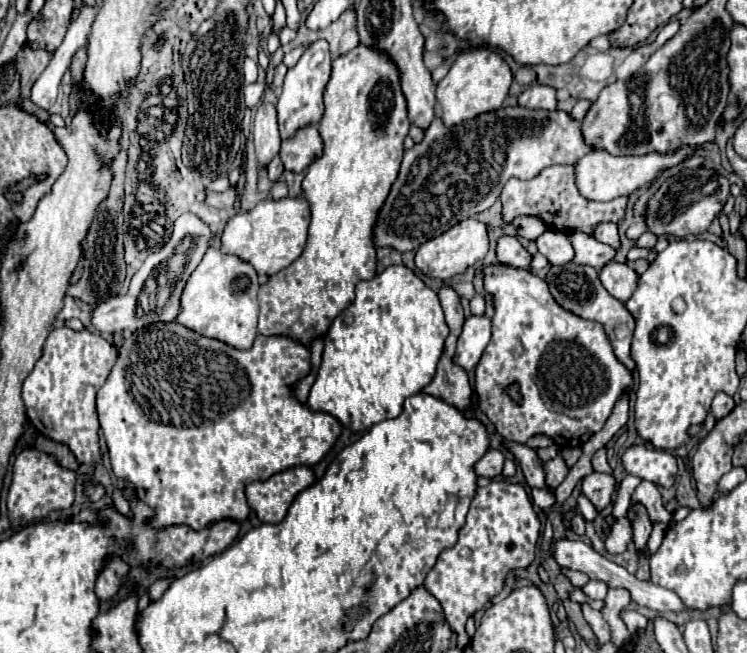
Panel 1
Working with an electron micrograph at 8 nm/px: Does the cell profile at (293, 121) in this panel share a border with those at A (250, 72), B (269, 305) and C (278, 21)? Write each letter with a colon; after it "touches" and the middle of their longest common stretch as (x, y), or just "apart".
A: apart
B: touches (323, 93)
C: apart

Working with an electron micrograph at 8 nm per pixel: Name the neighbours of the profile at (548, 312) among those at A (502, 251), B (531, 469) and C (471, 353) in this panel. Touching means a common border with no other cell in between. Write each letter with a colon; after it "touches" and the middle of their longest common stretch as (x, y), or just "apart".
A: touches (512, 266)
B: touches (514, 440)
C: touches (487, 343)

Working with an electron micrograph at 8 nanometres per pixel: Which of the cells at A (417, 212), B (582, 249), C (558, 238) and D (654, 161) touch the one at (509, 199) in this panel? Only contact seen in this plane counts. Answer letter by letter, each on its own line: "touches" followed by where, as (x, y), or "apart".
A: touches (534, 176)
B: touches (579, 229)
C: touches (555, 230)
D: touches (588, 198)

